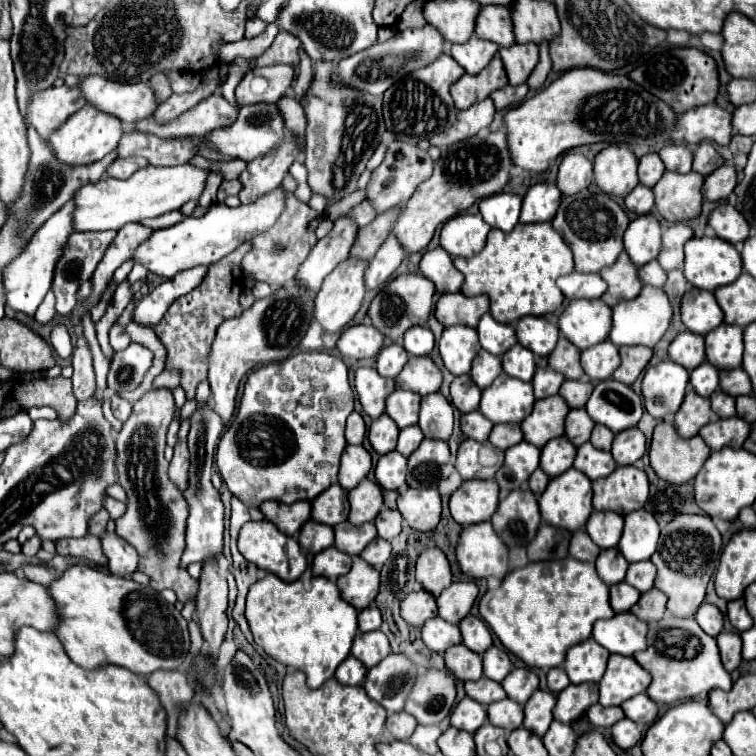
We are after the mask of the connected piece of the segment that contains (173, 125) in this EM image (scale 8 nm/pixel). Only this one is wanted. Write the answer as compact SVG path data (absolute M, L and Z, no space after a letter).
M211 95L203 99L199 105L191 107L181 117L177 117L175 121L159 125L155 123L153 117L149 117L139 121L135 129L155 133L157 137L187 137L187 135L205 137L213 129L229 127L231 123L235 123L237 115L239 107L231 105L223 95Z

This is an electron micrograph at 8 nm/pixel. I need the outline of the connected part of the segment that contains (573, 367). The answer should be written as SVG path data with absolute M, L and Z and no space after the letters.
M563 335L559 337L557 347L549 355L549 367L563 373L565 379L583 379L583 369L579 365L579 349Z

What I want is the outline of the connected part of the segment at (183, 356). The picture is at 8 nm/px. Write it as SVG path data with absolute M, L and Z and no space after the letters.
M251 243L237 247L219 265L211 265L207 277L203 277L201 285L195 287L191 293L179 297L163 315L163 321L153 329L161 343L167 347L167 365L165 369L179 369L181 371L181 387L187 393L187 399L195 397L197 385L207 379L209 369L209 351L215 339L217 327L229 319L241 315L239 293L241 293L241 259L251 249Z

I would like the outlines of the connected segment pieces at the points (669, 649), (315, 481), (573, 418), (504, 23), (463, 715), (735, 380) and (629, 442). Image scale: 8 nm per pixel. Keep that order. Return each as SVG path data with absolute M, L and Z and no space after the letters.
M669 619L671 627L661 627L661 623L651 623L647 633L647 649L635 653L635 661L653 675L647 695L657 705L673 705L687 701L699 693L709 693L711 689L731 689L731 675L723 669L719 659L719 649L713 637L709 637L695 619Z
M323 351L297 353L281 363L269 363L251 371L239 411L223 433L215 455L215 463L229 491L249 507L259 507L267 499L287 505L295 501L313 501L321 491L337 483L339 457L347 447L343 437L345 421L353 411L353 403L355 395L349 385L345 363Z
M571 409L565 419L565 437L575 445L583 445L589 441L595 421L585 413L585 409Z
M485 5L477 17L475 33L479 39L497 43L501 47L515 45L511 9L503 7L503 5Z
M463 697L451 711L451 725L467 733L475 733L485 721L487 721L487 709L469 697Z
M737 367L737 369L731 369L731 371L721 371L719 373L719 379L721 379L721 391L731 395L731 397L739 397L739 395L749 395L751 393L751 381L747 377L747 373Z
M631 427L631 429L615 435L611 453L613 453L613 459L617 461L617 465L633 465L637 459L643 457L645 449L647 449L645 435L637 427Z

